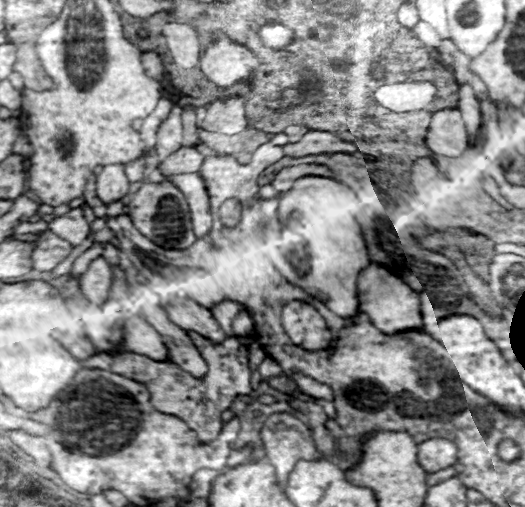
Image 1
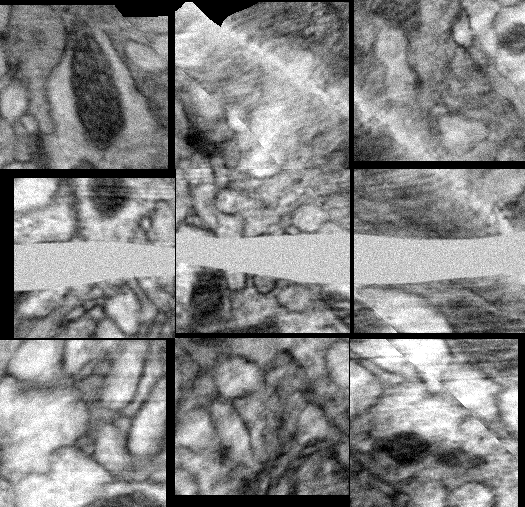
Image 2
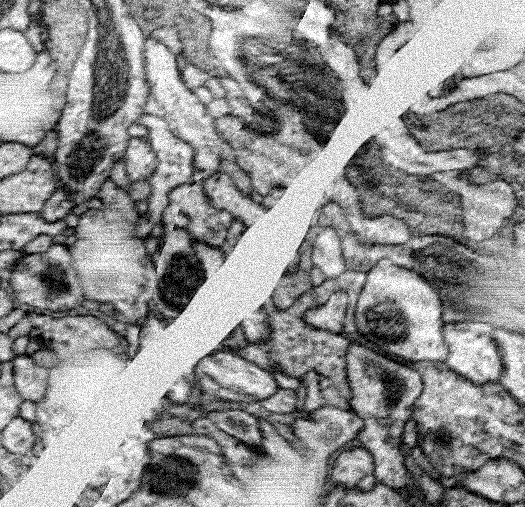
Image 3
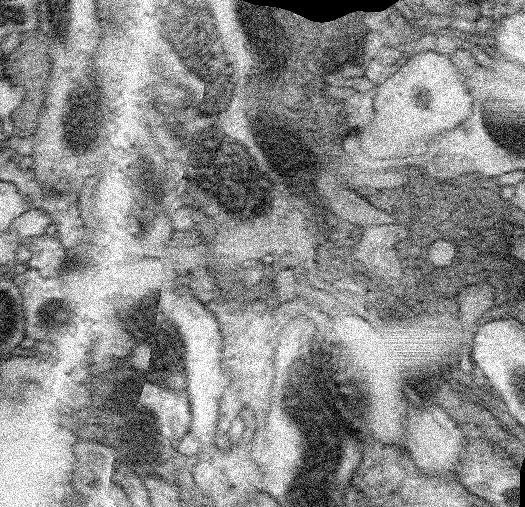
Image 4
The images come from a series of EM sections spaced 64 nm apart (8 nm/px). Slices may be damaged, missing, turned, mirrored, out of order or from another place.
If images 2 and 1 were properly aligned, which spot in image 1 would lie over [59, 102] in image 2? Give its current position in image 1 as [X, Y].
[48, 59]

